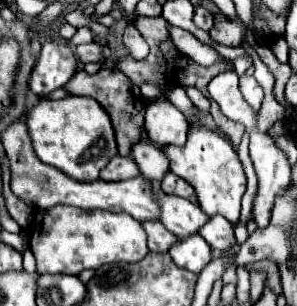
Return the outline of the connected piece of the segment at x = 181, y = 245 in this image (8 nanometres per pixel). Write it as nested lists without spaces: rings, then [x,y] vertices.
[[[191,235],[187,239],[179,239],[169,249],[169,255],[173,257],[175,265],[199,275],[201,269],[211,261],[211,247],[201,235]]]

